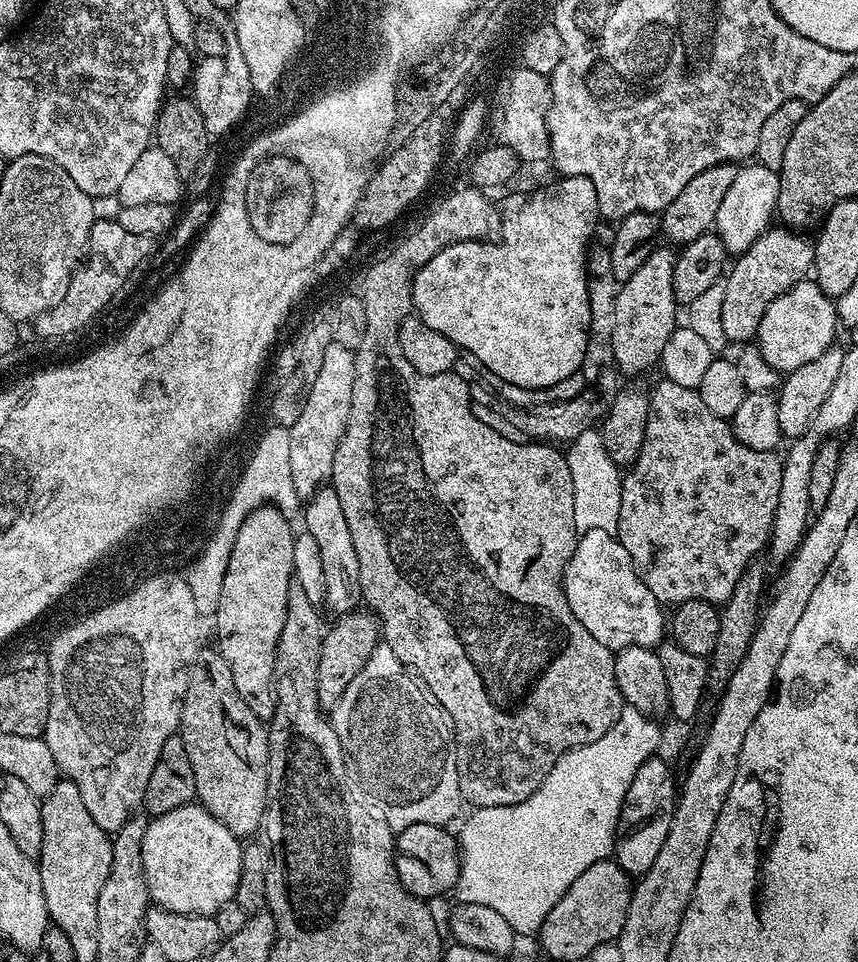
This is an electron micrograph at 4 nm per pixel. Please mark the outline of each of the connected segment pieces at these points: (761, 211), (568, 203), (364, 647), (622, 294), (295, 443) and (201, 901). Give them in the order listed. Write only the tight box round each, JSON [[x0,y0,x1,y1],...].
[[714,162,780,253],[412,176,601,388],[318,610,381,710],[613,246,678,376],[288,343,353,498],[142,802,242,916]]

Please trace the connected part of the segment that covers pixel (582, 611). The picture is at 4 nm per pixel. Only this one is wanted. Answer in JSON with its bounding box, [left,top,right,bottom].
[564,530,666,650]

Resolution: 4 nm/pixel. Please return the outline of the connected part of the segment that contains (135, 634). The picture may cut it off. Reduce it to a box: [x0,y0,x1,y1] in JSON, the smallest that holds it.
[43,576,196,834]

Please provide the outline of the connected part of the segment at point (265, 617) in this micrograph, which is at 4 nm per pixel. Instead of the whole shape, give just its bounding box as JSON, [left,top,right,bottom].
[214,506,298,721]

